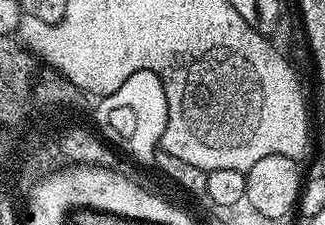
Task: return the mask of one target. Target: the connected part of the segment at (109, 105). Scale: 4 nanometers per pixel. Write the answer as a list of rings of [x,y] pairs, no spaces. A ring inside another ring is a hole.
[[[135,65],[134,71],[128,72],[116,87],[108,89],[91,89],[85,87],[84,81],[74,80],[79,102],[85,102],[90,108],[91,120],[95,120],[112,137],[111,142],[120,145],[137,164],[151,166],[156,154],[156,145],[163,141],[163,135],[171,128],[172,122],[172,97],[166,87],[166,78],[160,77],[156,65]]]

